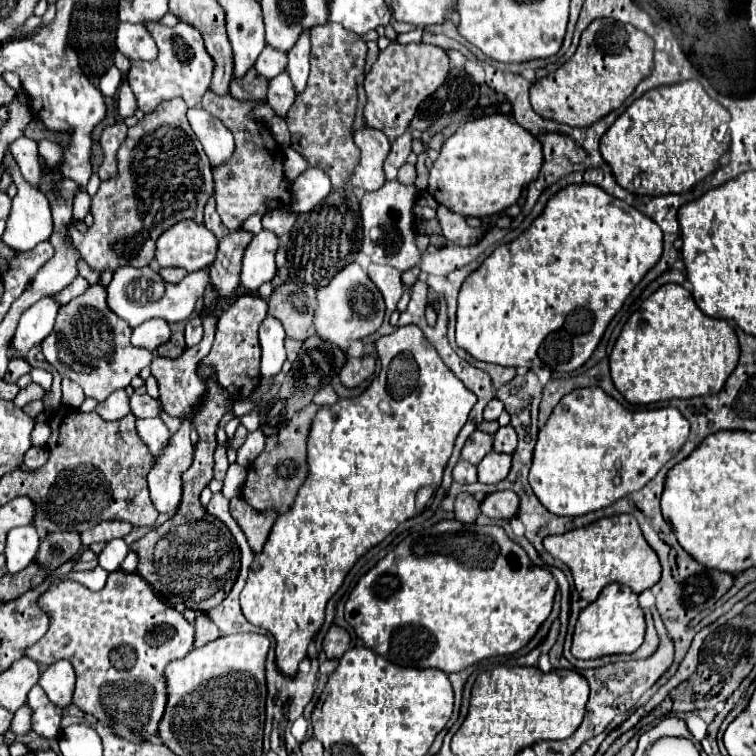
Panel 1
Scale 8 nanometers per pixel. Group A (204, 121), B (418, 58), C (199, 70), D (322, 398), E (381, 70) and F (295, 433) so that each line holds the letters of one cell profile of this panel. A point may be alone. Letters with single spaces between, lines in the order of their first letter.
A
B E
C
D
F

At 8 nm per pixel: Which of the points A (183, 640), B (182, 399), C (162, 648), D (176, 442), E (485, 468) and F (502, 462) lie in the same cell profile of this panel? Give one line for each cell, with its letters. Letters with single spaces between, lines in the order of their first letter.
A C
B
D
E F

